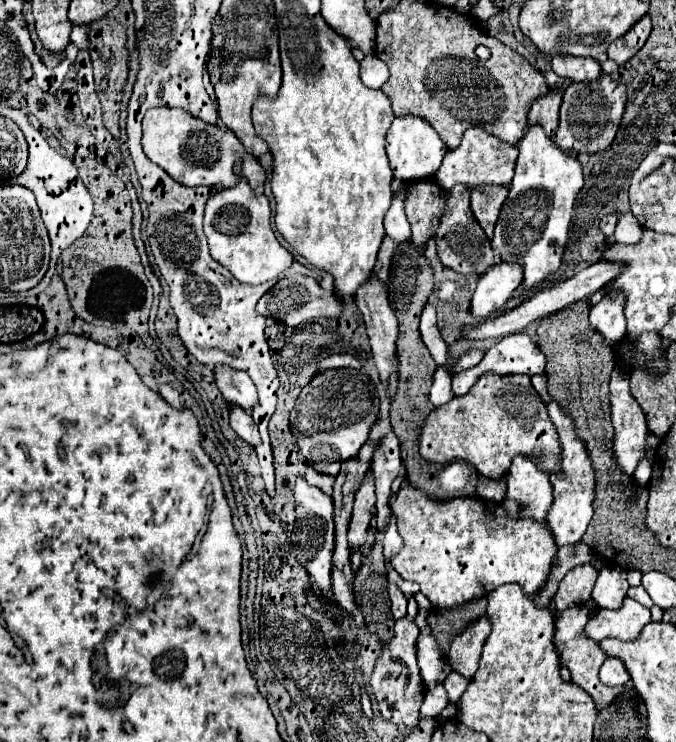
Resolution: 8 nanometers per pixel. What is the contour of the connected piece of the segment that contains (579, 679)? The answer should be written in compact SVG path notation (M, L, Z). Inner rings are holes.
M585 604L585 606L575 606L575 608L569 608L567 612L563 612L563 616L559 616L557 622L555 622L555 626L557 626L555 646L557 646L557 652L559 652L561 664L571 670L571 680L575 684L579 684L585 692L589 692L593 696L597 708L601 710L607 704L611 704L619 694L623 694L623 688L605 686L605 684L601 684L601 680L597 676L601 664L605 662L605 656L603 656L599 644L591 644L591 640L587 640L587 636L583 636L583 624L587 624L587 620L591 618L591 612L595 608L597 608L595 604Z

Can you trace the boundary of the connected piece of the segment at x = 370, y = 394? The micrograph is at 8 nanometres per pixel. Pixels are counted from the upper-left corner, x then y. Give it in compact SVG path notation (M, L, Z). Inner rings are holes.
M339 368L317 374L301 390L295 408L291 410L291 432L295 424L297 446L305 456L307 464L321 474L337 476L341 462L355 458L361 446L367 442L371 426L375 424L379 414L377 406L379 398L375 396L375 384L371 384L371 380L365 374L359 374L351 368Z

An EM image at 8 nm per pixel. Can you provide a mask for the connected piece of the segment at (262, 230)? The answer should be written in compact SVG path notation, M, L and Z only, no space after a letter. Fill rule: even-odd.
M239 180L235 188L219 190L205 206L205 236L211 256L225 266L239 282L263 284L277 280L293 264L293 254L287 252L271 230L271 206L263 194L255 194L247 180Z

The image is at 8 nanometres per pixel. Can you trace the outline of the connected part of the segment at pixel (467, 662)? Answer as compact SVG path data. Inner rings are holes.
M483 616L483 618L479 618L475 624L471 624L471 628L465 628L465 630L451 642L449 664L451 664L453 670L457 670L463 678L471 680L471 676L475 674L475 670L477 670L477 666L479 666L479 658L481 658L483 644L485 644L489 632L491 632L491 624L489 624L487 616Z

